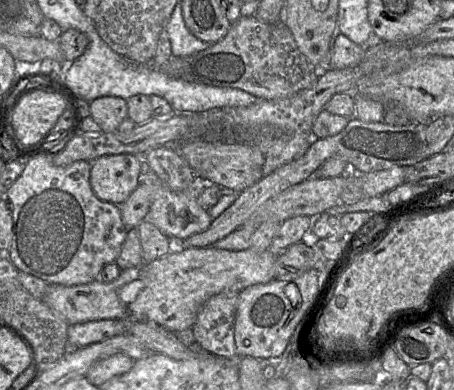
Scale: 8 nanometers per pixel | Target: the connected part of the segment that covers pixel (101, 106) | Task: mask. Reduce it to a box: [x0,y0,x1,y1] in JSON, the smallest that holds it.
[90,96,128,133]

